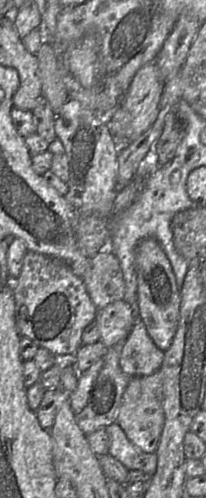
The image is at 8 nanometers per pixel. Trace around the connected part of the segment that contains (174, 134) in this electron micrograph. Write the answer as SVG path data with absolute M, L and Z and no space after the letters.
M173 106L165 117L162 133L154 146L159 155L159 165L167 165L173 159L186 132L186 119L179 114L177 107Z

